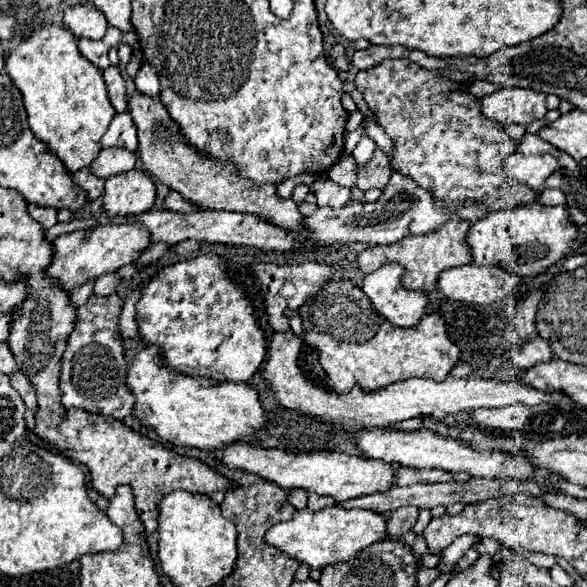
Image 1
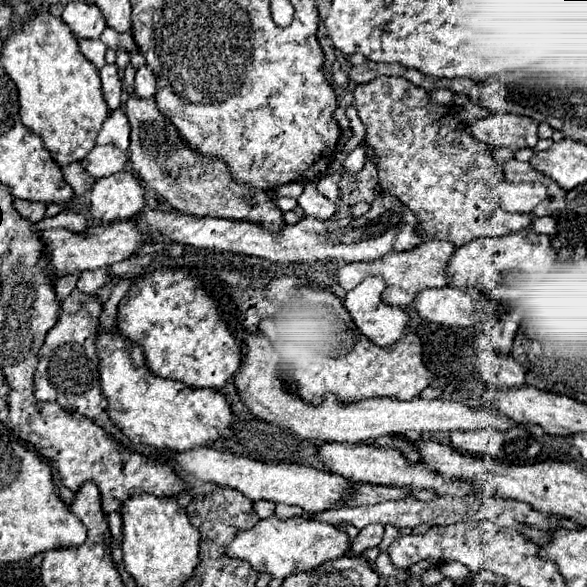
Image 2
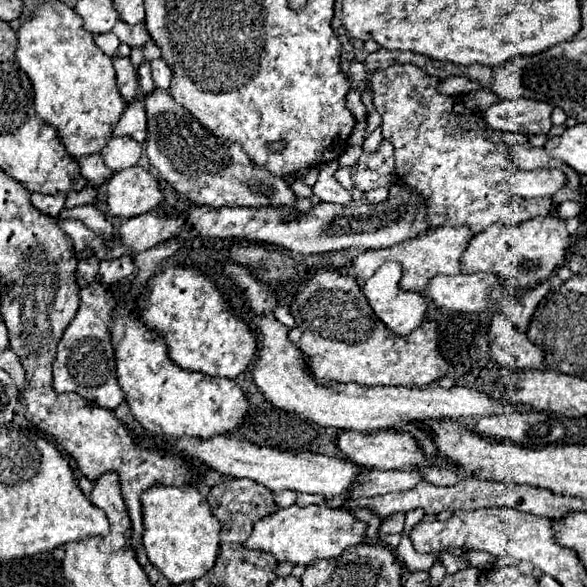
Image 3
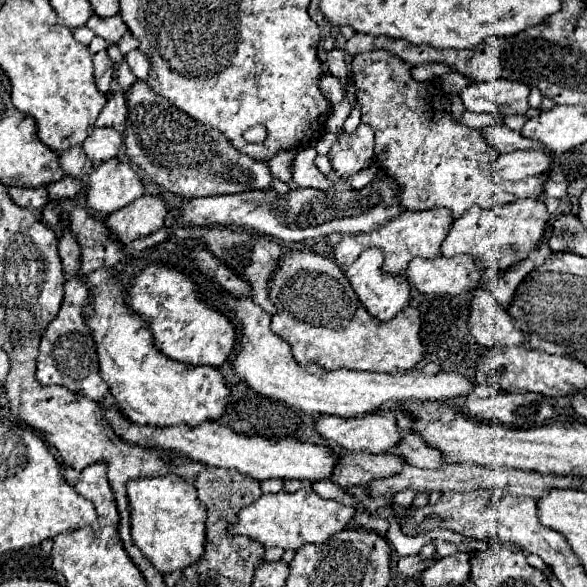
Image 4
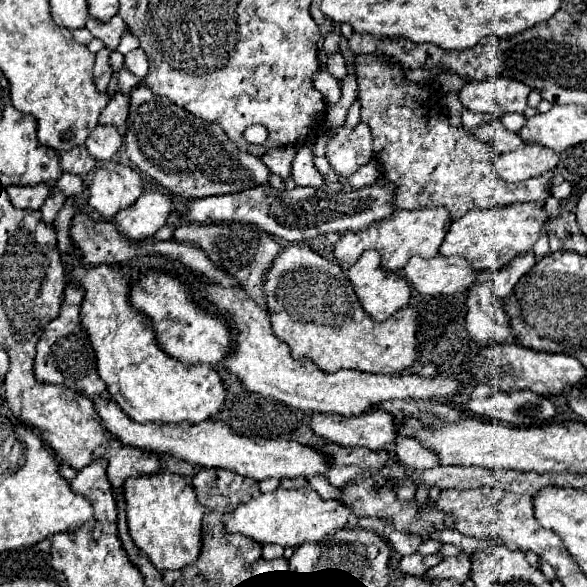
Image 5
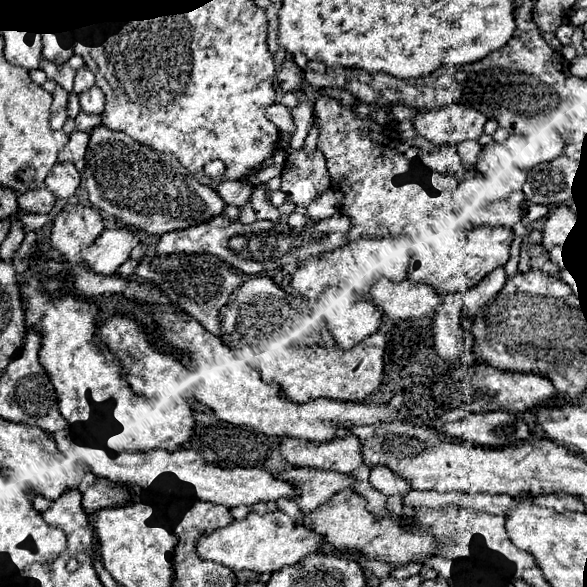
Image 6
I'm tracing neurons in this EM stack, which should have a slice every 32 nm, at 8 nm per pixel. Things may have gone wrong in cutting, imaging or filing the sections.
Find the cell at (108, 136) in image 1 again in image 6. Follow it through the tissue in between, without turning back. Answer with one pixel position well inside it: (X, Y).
(76, 151)

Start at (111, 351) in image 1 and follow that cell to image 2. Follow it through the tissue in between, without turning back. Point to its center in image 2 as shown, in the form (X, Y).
(68, 373)

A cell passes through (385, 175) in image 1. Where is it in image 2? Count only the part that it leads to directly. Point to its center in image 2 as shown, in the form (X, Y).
(363, 188)

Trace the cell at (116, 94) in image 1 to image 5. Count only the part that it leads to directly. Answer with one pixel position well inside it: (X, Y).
(103, 71)

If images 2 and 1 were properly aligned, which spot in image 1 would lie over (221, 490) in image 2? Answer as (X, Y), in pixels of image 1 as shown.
(253, 482)

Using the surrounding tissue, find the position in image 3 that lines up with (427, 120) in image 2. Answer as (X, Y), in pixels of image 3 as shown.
(443, 107)

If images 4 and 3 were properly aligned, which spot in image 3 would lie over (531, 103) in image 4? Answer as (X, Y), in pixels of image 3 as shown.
(552, 122)

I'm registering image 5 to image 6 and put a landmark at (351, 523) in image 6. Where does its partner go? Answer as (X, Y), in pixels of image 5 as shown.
(375, 497)

